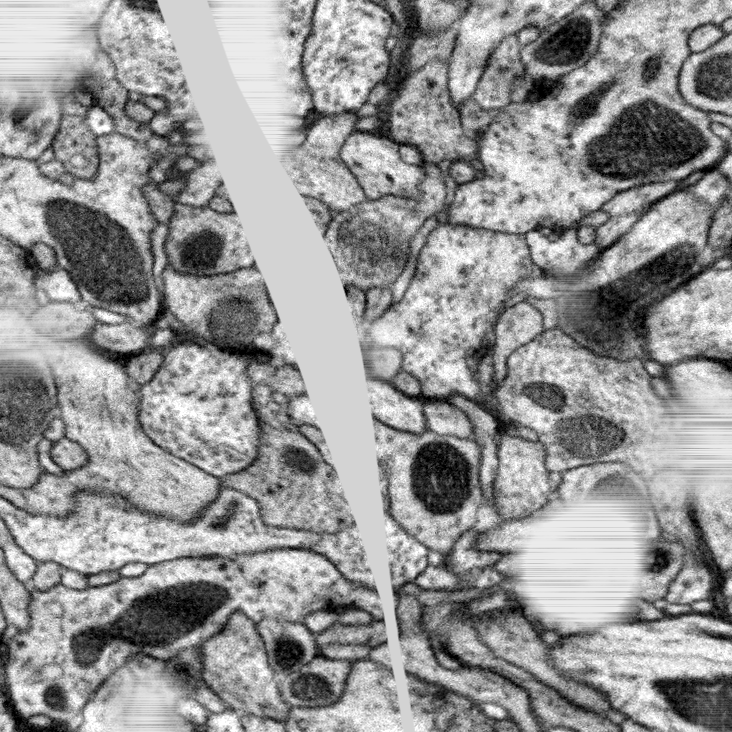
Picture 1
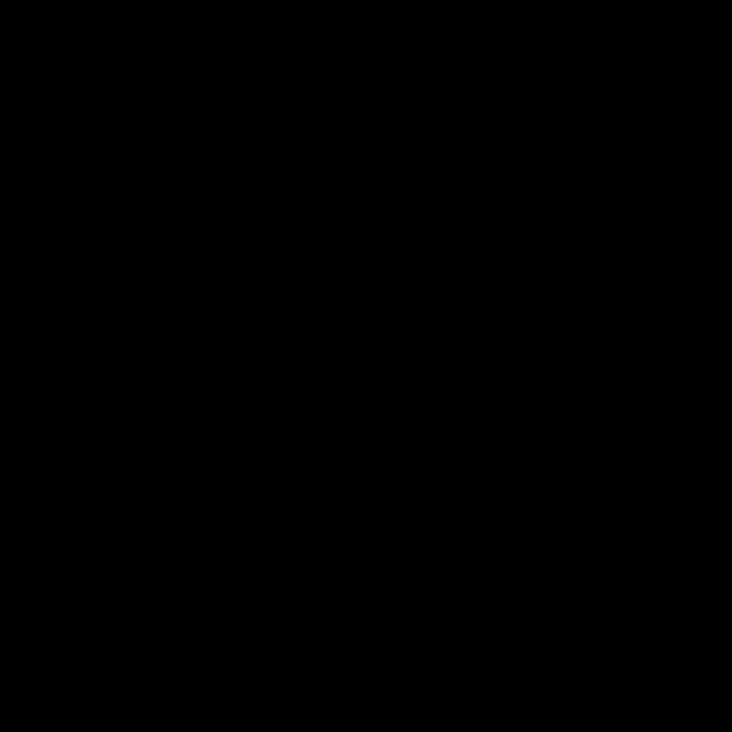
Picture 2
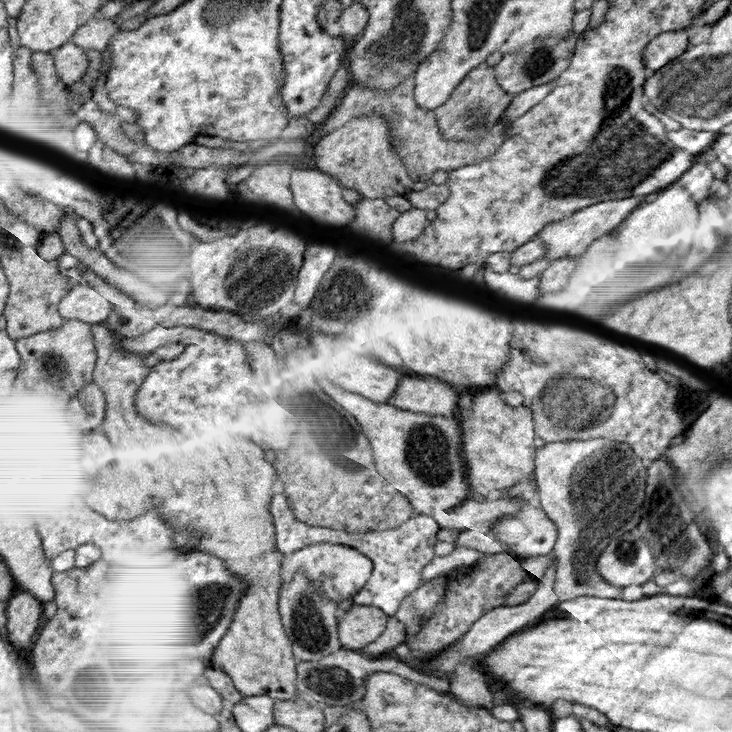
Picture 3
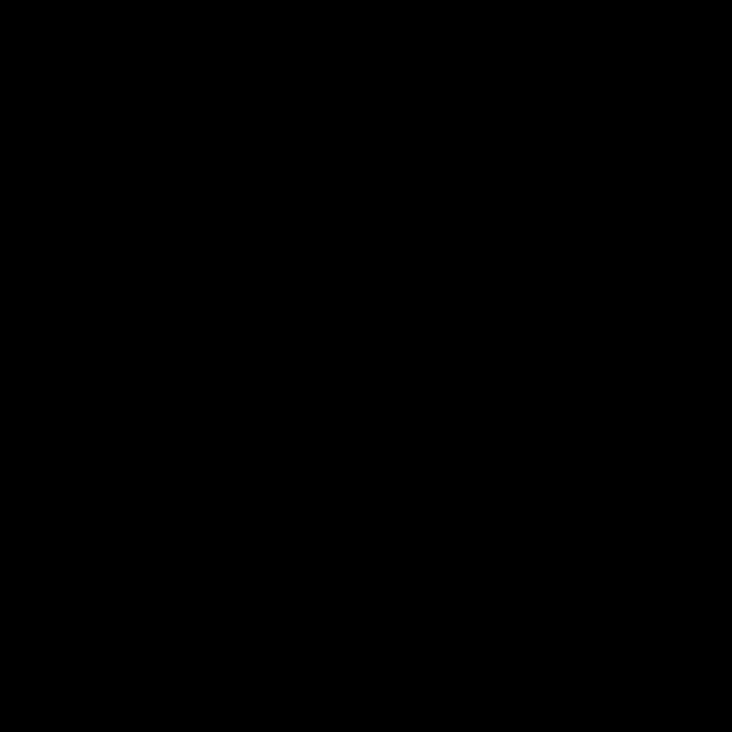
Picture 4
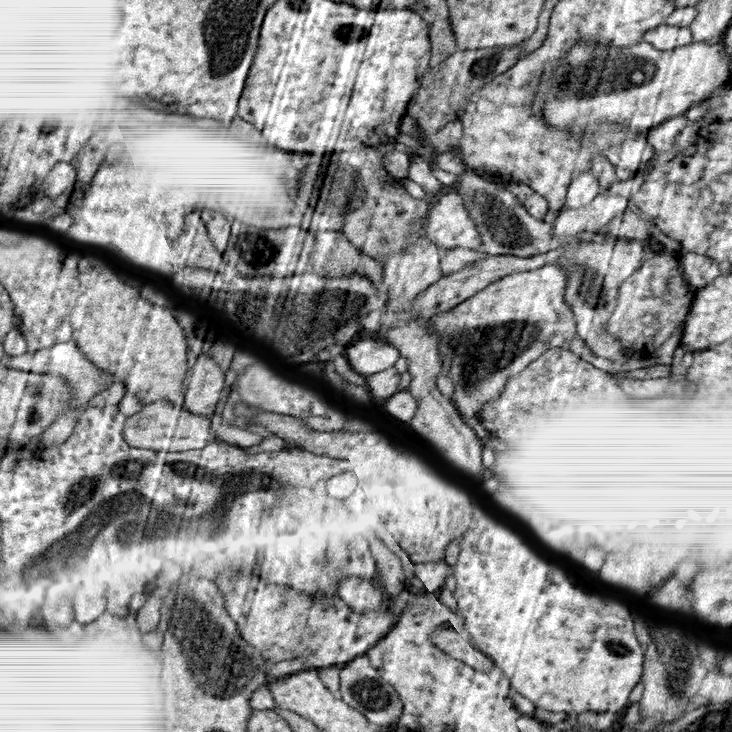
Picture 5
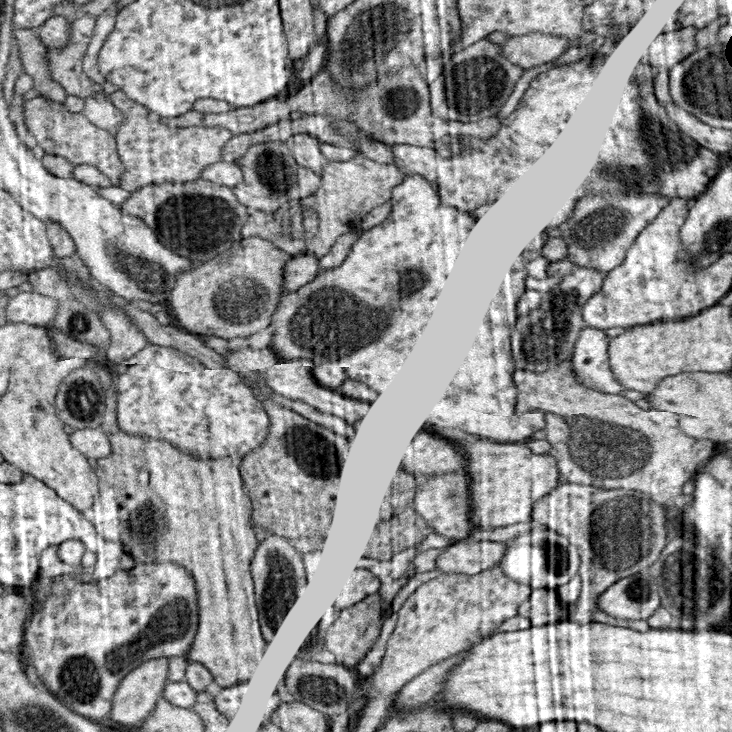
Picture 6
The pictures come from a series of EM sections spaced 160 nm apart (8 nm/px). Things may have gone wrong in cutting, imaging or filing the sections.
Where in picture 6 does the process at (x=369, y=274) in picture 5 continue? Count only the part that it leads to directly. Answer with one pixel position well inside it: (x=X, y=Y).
(x=347, y=191)

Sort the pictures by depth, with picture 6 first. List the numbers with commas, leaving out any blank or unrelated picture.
6, 3, 1, 5

